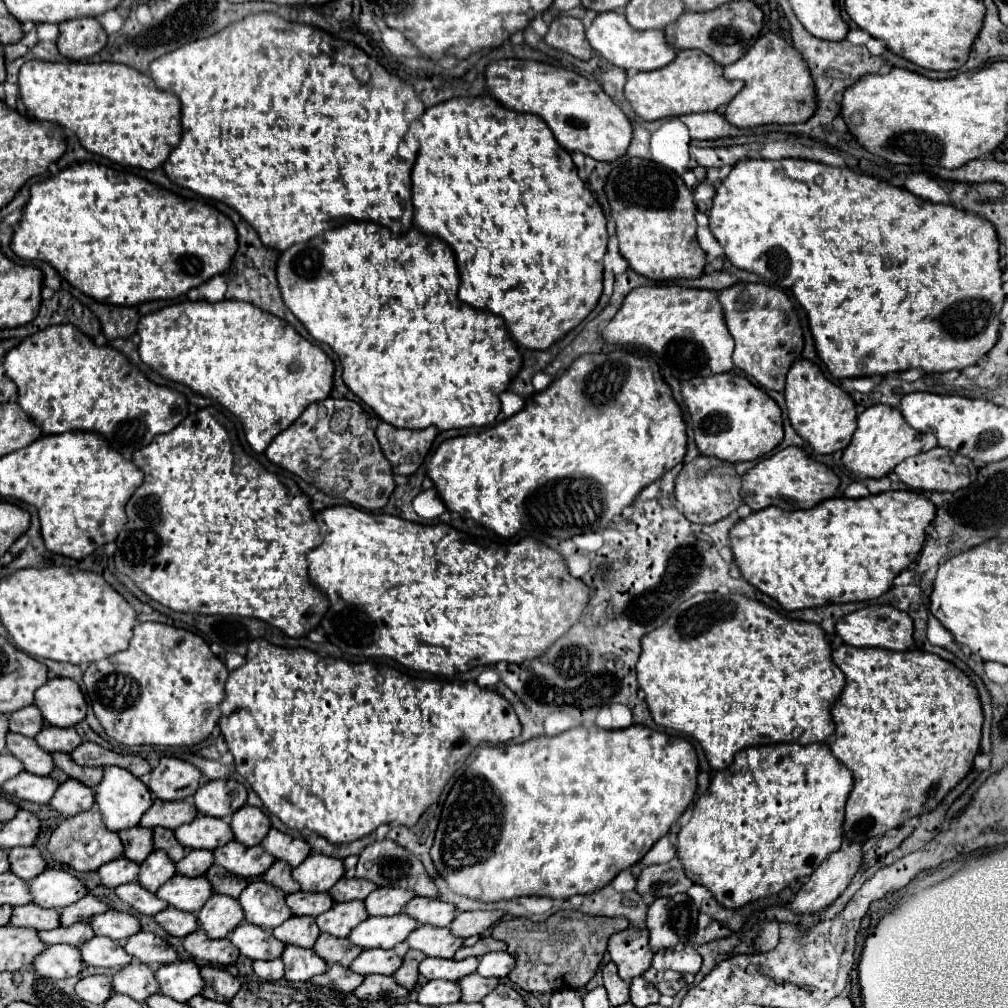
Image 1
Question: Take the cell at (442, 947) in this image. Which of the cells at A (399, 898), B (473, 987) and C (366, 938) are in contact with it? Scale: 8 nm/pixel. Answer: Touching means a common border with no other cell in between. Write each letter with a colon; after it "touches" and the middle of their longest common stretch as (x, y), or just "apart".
A: apart
B: apart
C: touches (409, 932)

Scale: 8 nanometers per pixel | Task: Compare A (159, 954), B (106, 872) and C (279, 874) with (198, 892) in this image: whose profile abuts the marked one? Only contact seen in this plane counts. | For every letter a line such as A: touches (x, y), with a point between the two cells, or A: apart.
A: apart
B: apart
C: apart

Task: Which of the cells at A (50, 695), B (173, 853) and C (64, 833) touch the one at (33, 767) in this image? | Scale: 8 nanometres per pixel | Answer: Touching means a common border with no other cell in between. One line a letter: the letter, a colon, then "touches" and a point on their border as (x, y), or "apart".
A: apart
B: apart
C: apart

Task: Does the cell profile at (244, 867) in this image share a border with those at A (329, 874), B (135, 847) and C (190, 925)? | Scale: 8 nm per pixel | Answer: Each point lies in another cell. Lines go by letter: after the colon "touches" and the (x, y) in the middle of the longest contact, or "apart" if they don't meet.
A: apart
B: apart
C: apart

